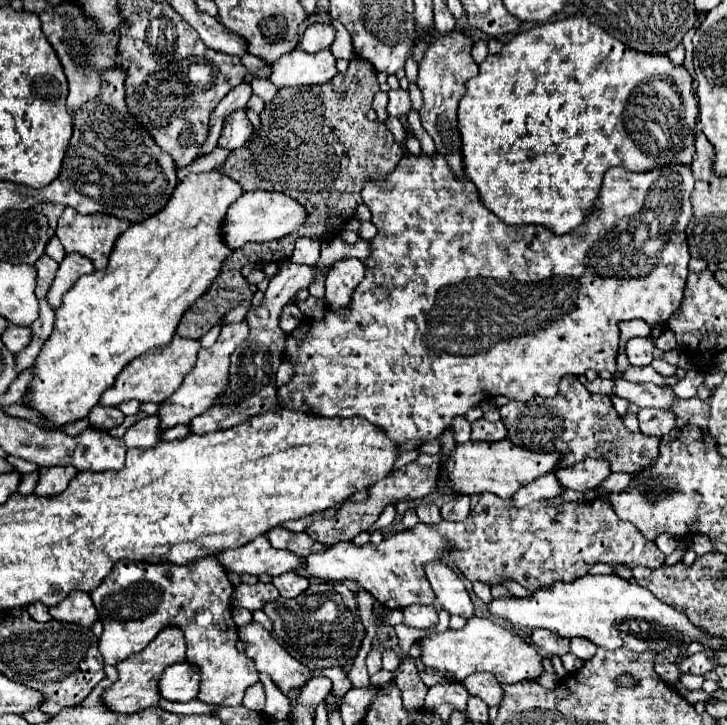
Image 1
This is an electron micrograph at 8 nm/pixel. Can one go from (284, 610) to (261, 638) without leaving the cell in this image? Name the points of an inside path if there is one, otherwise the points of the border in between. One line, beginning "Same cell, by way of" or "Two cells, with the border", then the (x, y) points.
Two cells, with the border (271, 632), (273, 634), (273, 637), (295, 659), (298, 659), (299, 661), (301, 661), (301, 663), (305, 663), (305, 665), (310, 667)

